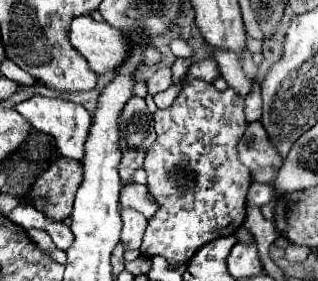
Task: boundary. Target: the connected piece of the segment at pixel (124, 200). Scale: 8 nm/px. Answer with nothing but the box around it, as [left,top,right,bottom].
[120,184,156,220]

